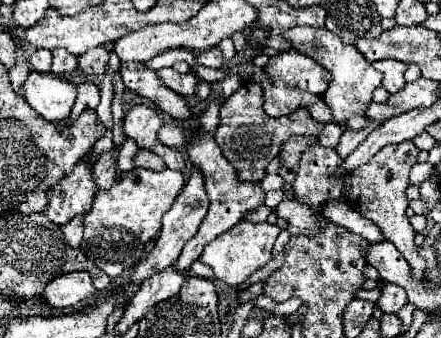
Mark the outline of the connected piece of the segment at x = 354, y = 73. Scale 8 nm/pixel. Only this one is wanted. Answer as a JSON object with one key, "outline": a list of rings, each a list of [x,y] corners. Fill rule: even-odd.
{"outline":[[[292,27],[292,29],[284,31],[284,35],[286,35],[286,39],[290,39],[294,43],[294,49],[300,49],[300,51],[312,55],[314,59],[320,61],[322,67],[326,67],[332,73],[332,85],[324,93],[324,101],[332,109],[334,121],[342,129],[348,129],[348,119],[354,117],[354,115],[364,115],[366,107],[372,103],[374,89],[382,85],[380,71],[376,71],[366,61],[366,57],[360,55],[360,51],[354,45],[344,45],[342,39],[336,37],[332,31],[328,31],[326,27],[322,27],[322,29]]]}

